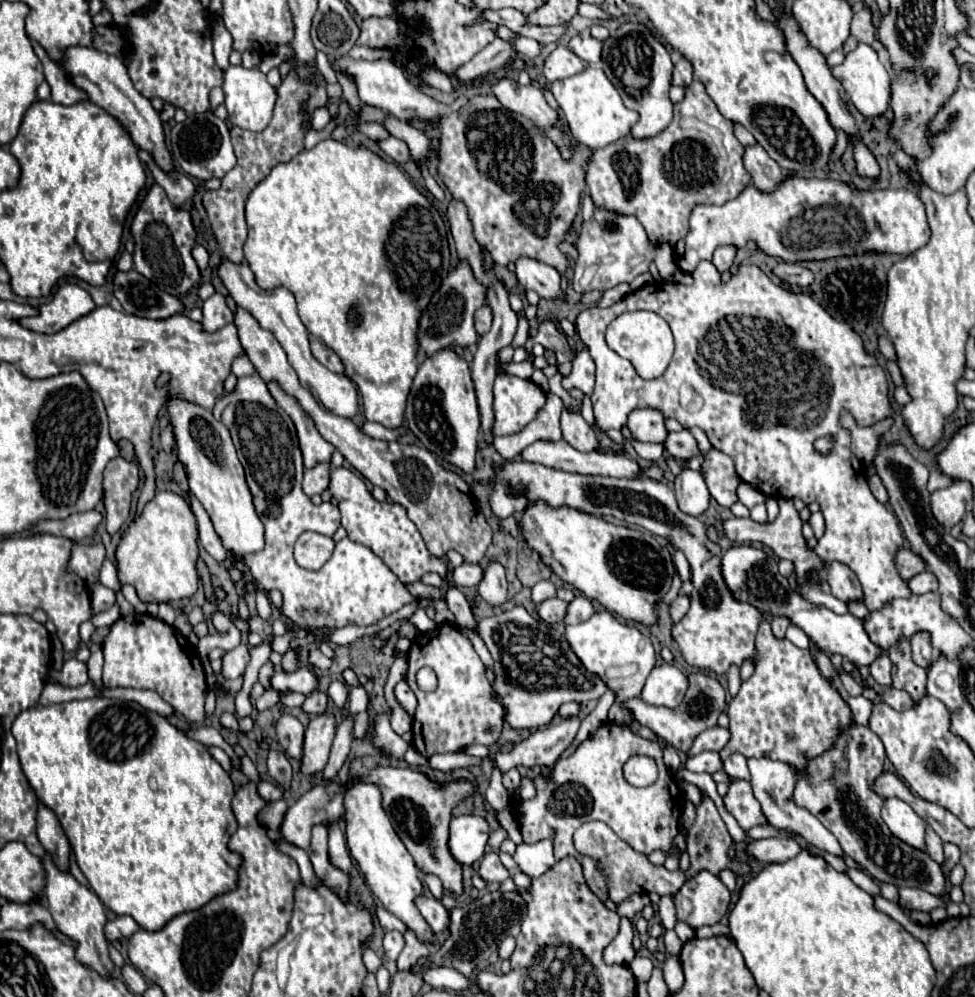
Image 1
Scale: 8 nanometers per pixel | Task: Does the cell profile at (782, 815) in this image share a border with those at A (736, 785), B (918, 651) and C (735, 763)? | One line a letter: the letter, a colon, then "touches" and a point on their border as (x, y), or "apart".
A: touches (753, 792)
B: apart
C: touches (748, 769)

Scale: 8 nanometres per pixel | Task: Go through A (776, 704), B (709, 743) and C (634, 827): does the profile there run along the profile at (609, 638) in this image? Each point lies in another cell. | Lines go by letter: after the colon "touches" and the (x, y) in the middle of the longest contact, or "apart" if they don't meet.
A: apart
B: apart
C: touches (618, 724)

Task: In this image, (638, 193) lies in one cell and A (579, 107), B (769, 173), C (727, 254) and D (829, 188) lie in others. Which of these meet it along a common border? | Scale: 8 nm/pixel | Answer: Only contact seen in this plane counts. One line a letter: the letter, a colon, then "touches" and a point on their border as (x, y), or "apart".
A: touches (612, 143)
B: touches (745, 166)
C: apart
D: touches (709, 204)

